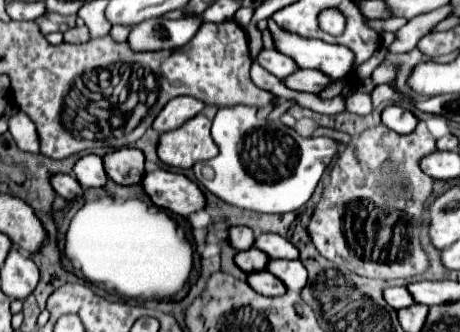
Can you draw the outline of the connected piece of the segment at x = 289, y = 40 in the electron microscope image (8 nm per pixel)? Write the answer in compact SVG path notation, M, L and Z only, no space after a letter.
M268 18L268 29L276 39L276 49L292 57L302 69L320 69L332 79L344 79L354 71L354 55L342 45L330 45L320 39L306 39L284 31Z

